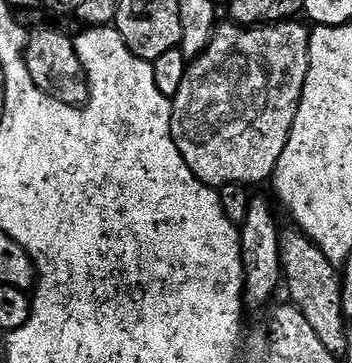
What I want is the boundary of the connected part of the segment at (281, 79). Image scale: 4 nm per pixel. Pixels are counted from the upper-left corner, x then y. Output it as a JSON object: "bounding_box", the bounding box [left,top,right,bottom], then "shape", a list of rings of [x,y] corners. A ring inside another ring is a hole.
{"bounding_box":[171,19,308,187],"shape":[[[289,19],[275,25],[261,25],[259,27],[241,27],[235,23],[217,24],[214,35],[201,57],[195,58],[189,64],[186,75],[182,79],[182,87],[178,87],[178,95],[171,98],[172,102],[172,138],[182,155],[186,159],[186,167],[194,171],[194,175],[203,185],[219,187],[222,185],[242,185],[253,187],[259,181],[273,176],[278,159],[282,159],[282,151],[286,151],[286,143],[290,139],[290,131],[294,127],[294,119],[298,115],[298,107],[302,99],[302,87],[306,83],[308,74],[308,34],[307,24],[299,25],[299,20]]]}

